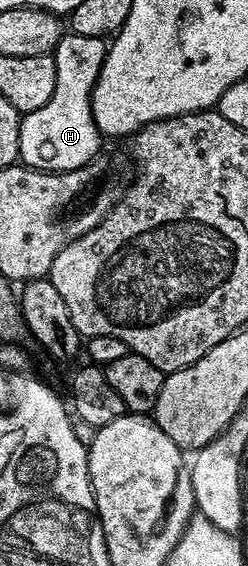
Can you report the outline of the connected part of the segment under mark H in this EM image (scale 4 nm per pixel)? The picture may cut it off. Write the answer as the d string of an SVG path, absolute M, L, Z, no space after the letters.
M67 31L60 37L58 46L52 55L55 58L56 86L50 102L38 110L25 113L21 117L19 128L19 152L21 163L25 167L36 168L44 172L69 172L80 169L101 153L100 144L104 142L97 123L94 122L91 94L100 77L105 62L107 41L103 37L78 34Z

